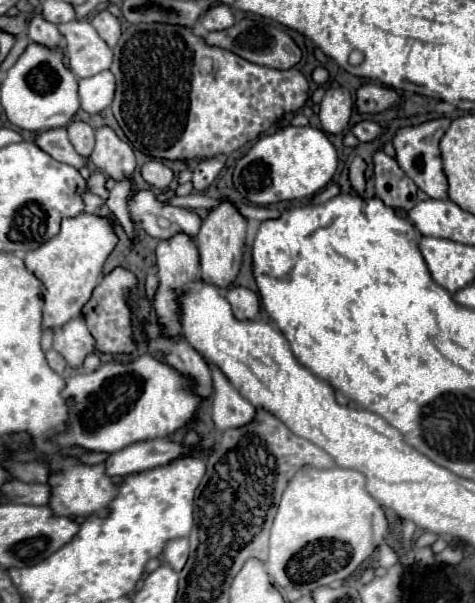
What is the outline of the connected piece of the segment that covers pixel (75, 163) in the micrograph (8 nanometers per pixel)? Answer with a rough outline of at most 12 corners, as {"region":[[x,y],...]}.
{"region":[[64,127],[38,133],[34,143],[76,169],[88,163],[74,151]]}

